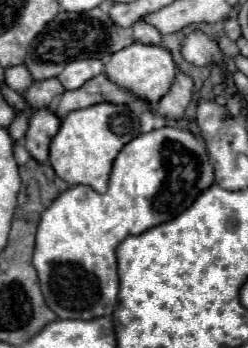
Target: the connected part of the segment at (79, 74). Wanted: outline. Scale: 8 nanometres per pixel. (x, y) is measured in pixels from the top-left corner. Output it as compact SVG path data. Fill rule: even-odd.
M77 59L67 63L63 75L57 79L65 89L79 89L85 81L93 79L99 73L103 73L103 63L99 59Z

